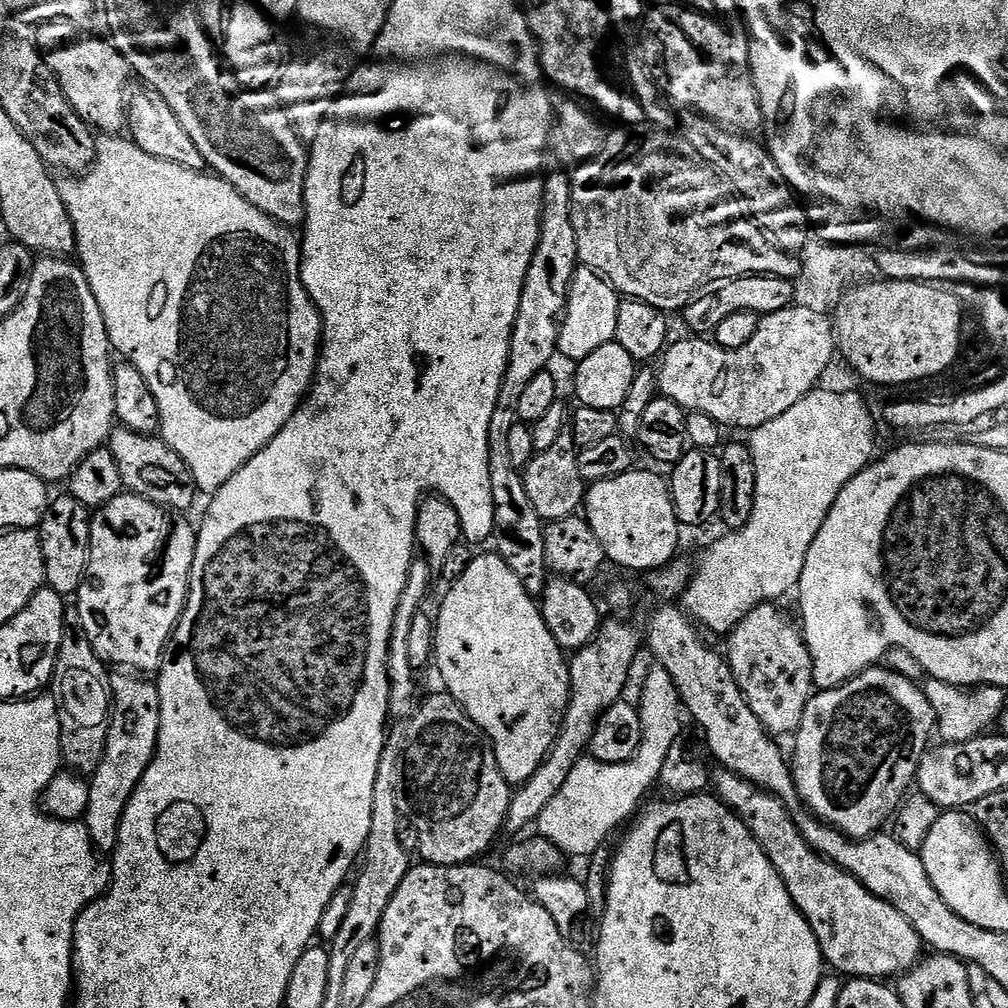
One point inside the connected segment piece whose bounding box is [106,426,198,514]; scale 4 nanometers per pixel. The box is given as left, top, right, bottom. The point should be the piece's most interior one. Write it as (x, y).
(150, 468)

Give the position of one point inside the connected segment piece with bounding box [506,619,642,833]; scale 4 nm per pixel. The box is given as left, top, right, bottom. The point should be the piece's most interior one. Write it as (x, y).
(598, 674)

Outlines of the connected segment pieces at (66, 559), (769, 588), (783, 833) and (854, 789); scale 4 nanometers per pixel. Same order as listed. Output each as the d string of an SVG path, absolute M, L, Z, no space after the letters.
M61 494L53 499L45 510L44 518L41 521L38 531L41 538L42 554L45 555L45 578L47 587L53 588L58 595L65 598L72 598L80 591L88 574L88 559L90 558L90 526L92 517L89 509L82 506L82 502L75 500L73 496Z
M817 387L794 402L786 414L778 414L778 418L770 418L770 422L751 429L750 447L756 471L754 514L750 514L750 522L746 522L744 528L729 531L724 534L728 536L714 541L705 550L700 565L695 565L682 604L697 625L705 624L712 632L727 634L750 610L759 604L779 601L779 596L799 585L806 554L810 554L810 546L814 546L814 538L818 538L818 530L822 530L822 522L826 522L838 494L842 494L846 482L873 463L877 455L876 424L860 395L859 391L834 394Z
M716 770L711 773L710 788L721 802L748 827L750 834L754 834L766 858L770 858L774 870L778 870L782 882L786 882L786 890L790 890L790 898L794 906L798 906L802 918L810 922L810 930L814 930L814 938L818 938L824 963L831 971L833 968L834 971L841 972L836 974L844 978L884 982L889 979L887 976L899 978L920 963L922 941L914 930L914 926L910 926L910 922L906 922L906 918L902 918L902 914L898 914L898 910L894 910L890 902L870 894L870 890L866 890L866 886L862 886L858 878L854 878L825 856L818 855L806 842L806 838L802 838L796 825L795 815L790 811L789 805L782 803L770 792L759 791L756 785L727 770Z
M868 666L864 671L859 672L853 680L848 680L844 684L839 684L837 688L826 688L817 691L811 702L806 706L806 710L802 714L802 722L794 733L796 739L796 753L790 756L790 767L792 776L796 780L796 791L801 801L805 800L807 811L812 815L820 817L826 824L833 825L843 832L844 835L852 837L853 840L865 840L868 836L877 835L881 831L880 828L884 823L891 821L895 817L899 807L904 803L909 795L910 789L913 787L916 771L920 765L920 760L924 757L924 753L930 747L928 735L933 735L936 728L936 715L930 706L930 702L926 698L923 687L917 681L904 677L898 672L892 671L885 666Z

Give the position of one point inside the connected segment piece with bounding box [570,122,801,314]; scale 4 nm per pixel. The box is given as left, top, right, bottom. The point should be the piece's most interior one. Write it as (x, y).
(649, 216)

